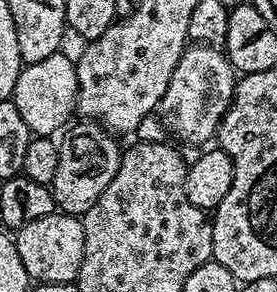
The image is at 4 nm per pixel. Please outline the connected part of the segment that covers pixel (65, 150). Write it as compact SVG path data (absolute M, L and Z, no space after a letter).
M74 122L64 132L65 140L63 138L60 140L59 169L55 169L51 190L57 202L58 212L84 217L91 209L91 205L99 201L103 189L111 185L111 177L115 177L121 164L123 147L113 140L116 139L114 132L102 127L100 123L80 122Z

